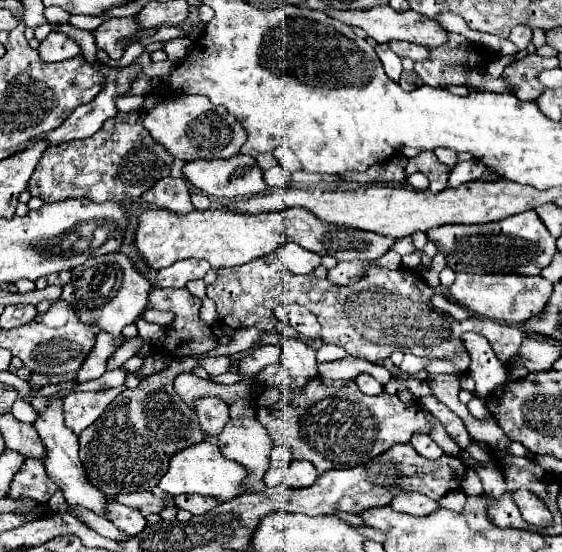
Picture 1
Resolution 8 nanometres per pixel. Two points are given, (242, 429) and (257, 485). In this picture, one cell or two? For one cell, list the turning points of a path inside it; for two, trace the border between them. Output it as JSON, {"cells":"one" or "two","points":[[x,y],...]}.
{"cells":"one","points":[[256,456]]}

